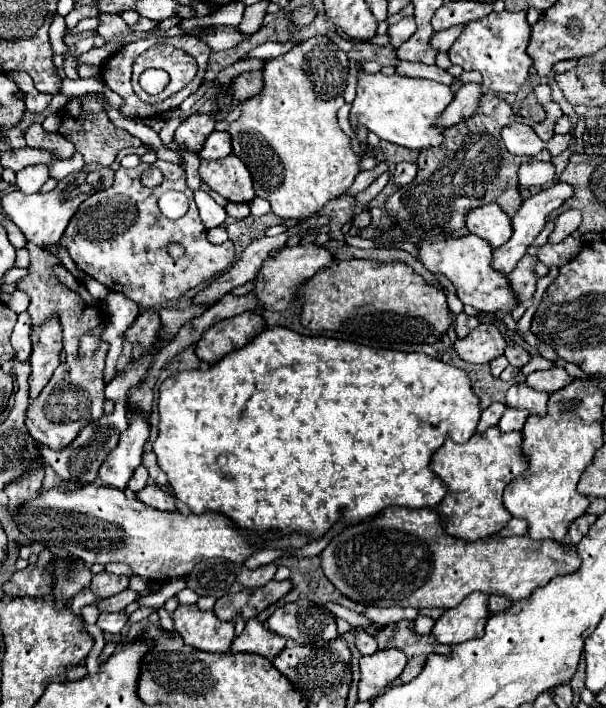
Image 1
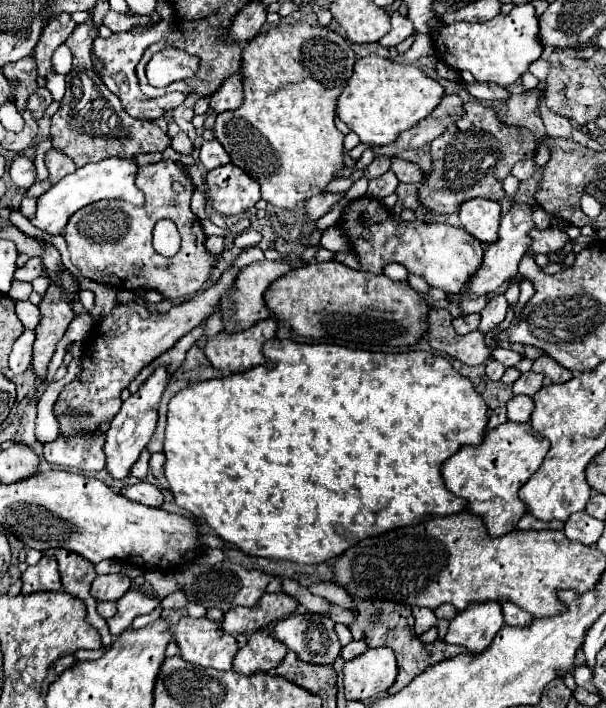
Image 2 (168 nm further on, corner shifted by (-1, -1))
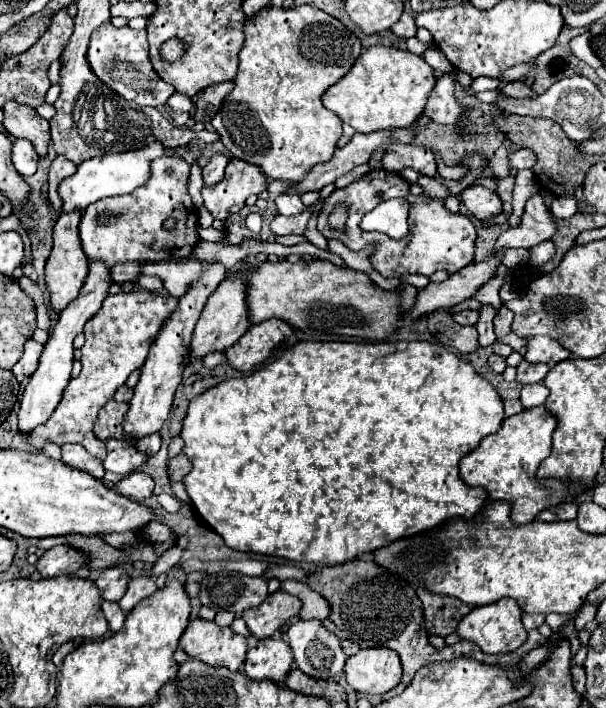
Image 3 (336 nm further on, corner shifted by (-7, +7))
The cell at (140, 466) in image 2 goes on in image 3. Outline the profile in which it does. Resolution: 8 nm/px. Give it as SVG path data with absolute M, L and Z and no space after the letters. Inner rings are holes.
M155 432L155 434L149 434L147 438L139 438L139 442L135 444L139 452L145 452L145 454L157 454L157 450L161 448L161 434Z

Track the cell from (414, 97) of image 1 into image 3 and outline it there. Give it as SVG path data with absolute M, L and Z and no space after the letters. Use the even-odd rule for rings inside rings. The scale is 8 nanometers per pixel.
M377 44L361 52L353 68L325 92L321 102L357 132L371 134L409 128L423 112L433 86L435 70L421 56L395 46Z

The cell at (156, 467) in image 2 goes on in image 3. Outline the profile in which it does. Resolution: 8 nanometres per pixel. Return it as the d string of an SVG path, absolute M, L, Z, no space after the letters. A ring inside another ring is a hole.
M181 452L179 456L175 456L173 460L169 460L169 474L171 474L171 480L183 480L183 476L187 476L187 470L191 470L191 462L189 458Z

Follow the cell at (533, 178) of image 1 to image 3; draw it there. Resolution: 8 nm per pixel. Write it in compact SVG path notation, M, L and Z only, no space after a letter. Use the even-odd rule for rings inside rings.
M519 148L517 152L509 154L509 166L515 170L523 170L523 168L533 168L533 164L537 162L537 156L527 150L527 148Z

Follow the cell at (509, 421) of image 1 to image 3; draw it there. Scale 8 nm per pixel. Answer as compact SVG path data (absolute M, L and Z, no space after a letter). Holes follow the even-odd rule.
M541 382L527 384L521 390L521 404L523 404L523 408L535 408L535 406L541 406L547 396L549 396L549 390L545 384L541 384Z

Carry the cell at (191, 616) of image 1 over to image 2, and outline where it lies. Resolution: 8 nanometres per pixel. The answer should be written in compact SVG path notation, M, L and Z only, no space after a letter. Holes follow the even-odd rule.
M183 616L173 634L181 658L195 666L231 670L231 662L239 650L237 640L221 630L219 620Z

